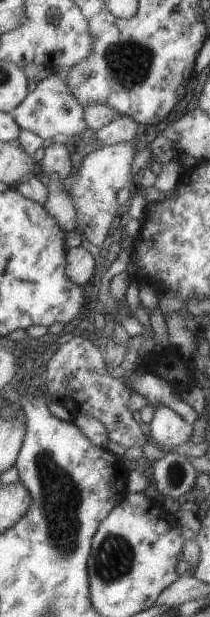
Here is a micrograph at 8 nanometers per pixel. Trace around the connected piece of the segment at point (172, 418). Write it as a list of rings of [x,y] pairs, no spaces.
[[[154,406],[154,409],[154,417],[149,423],[150,441],[168,451],[178,445],[188,444],[192,436],[193,425],[169,407]]]

